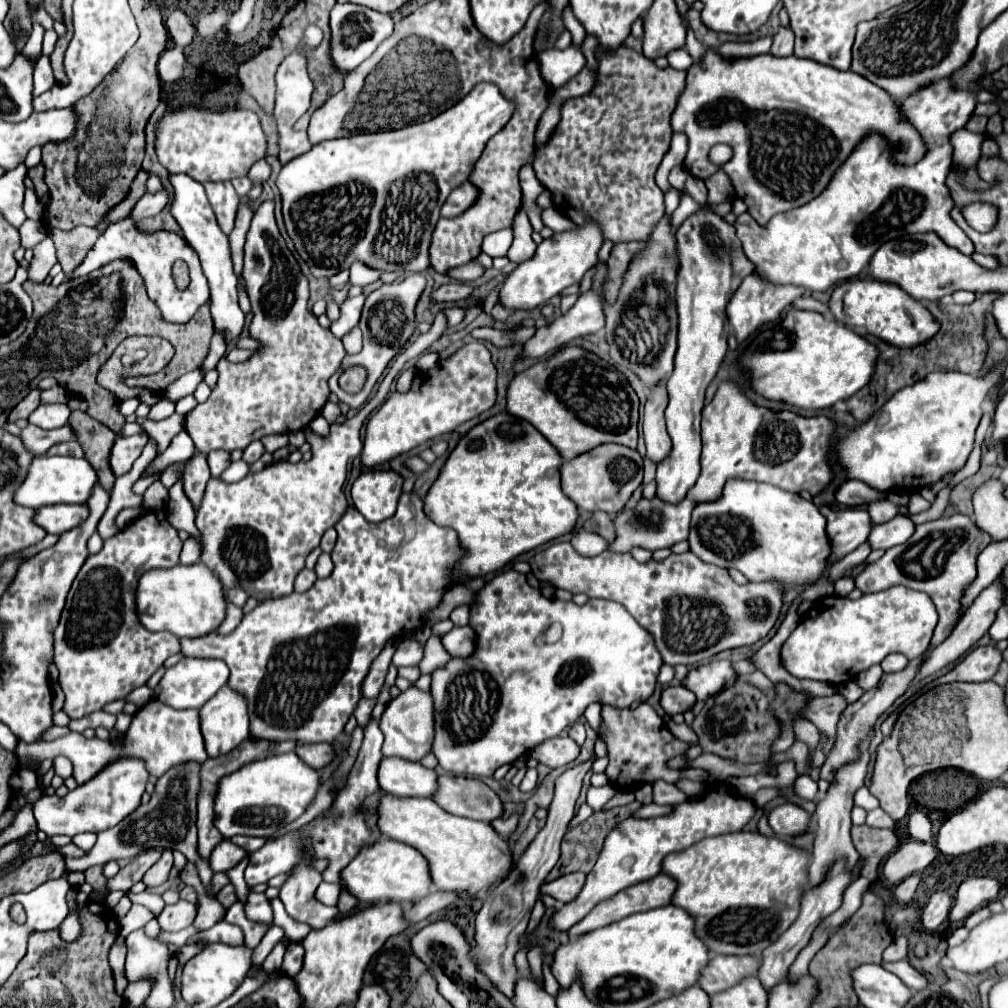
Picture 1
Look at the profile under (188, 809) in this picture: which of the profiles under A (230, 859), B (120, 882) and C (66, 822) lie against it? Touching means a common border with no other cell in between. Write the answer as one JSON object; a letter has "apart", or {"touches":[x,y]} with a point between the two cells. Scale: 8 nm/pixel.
{"A":{"touches":[210,867]},"B":{"touches":[146,850]},"C":{"touches":[119,821]}}

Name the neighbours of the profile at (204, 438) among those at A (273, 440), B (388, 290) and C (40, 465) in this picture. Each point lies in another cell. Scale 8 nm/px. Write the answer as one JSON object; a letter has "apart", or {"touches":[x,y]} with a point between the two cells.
{"A":{"touches":[273,433]},"B":{"touches":[328,378]},"C":"apart"}

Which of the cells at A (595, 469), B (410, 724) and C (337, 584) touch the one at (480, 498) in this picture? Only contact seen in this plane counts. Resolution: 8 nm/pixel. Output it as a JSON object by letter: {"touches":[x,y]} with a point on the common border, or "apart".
{"A":{"touches":[564,492]},"B":"apart","C":{"touches":[448,527]}}

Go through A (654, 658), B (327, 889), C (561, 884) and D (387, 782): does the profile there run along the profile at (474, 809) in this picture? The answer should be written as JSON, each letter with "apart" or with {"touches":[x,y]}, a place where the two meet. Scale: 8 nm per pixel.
{"A":{"touches":[462,775]},"B":"apart","C":"apart","D":{"touches":[438,786]}}

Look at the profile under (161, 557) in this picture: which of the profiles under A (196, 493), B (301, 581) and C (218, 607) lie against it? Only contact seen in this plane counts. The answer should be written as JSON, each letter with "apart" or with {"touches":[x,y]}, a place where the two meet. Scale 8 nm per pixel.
{"A":"apart","B":"apart","C":{"touches":[136,604]}}

